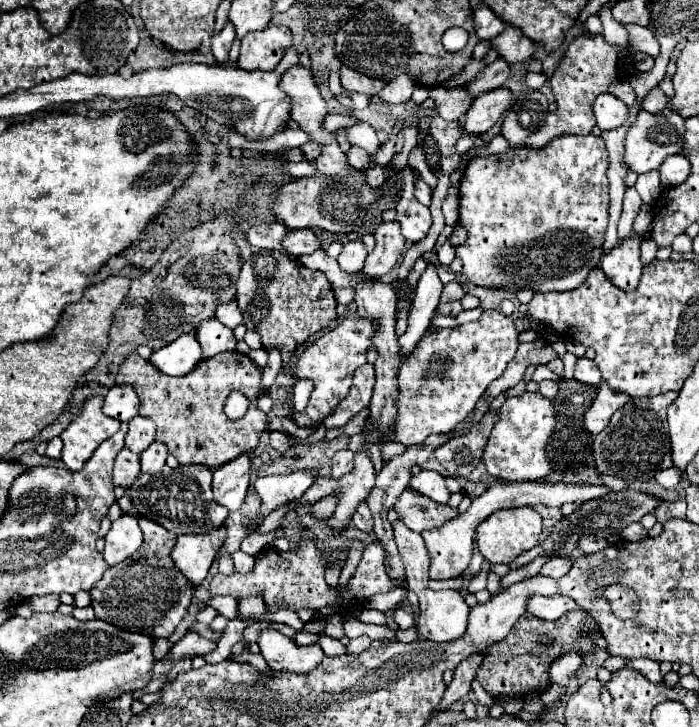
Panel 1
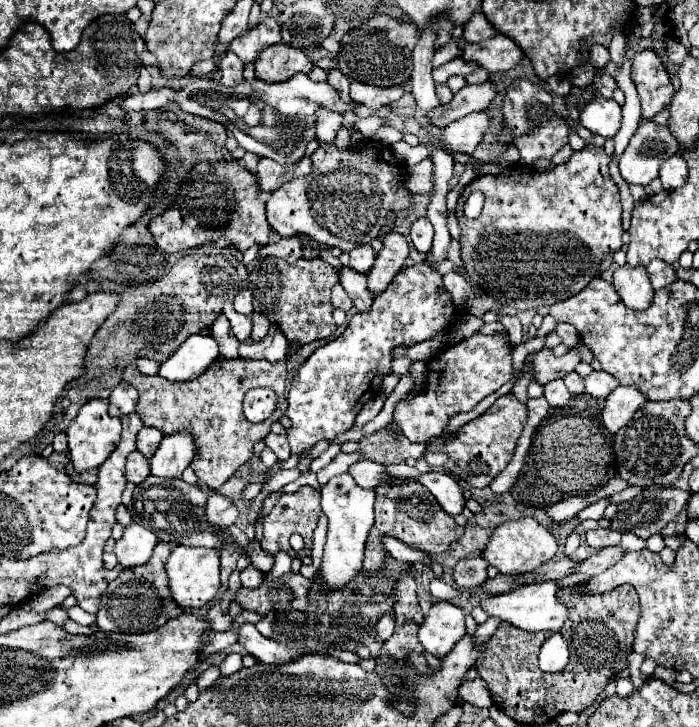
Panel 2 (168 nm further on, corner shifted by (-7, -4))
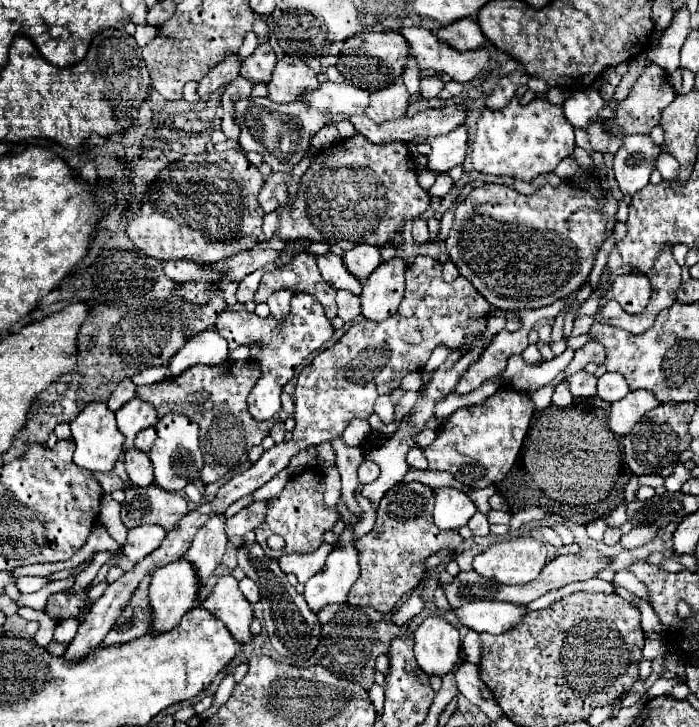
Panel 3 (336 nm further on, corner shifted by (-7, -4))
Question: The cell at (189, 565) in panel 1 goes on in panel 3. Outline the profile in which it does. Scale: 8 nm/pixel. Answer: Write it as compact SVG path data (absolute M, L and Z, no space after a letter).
M182 558L158 568L152 574L150 582L150 606L154 610L152 632L166 632L168 628L174 628L180 622L180 618L198 604L198 598L198 578L194 578L194 564L190 564L190 560Z

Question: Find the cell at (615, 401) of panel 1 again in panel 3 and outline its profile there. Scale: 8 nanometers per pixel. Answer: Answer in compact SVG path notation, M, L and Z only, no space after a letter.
M634 390L628 392L622 400L612 402L610 406L610 430L614 434L628 434L632 426L652 408L656 408L660 402L654 398L652 392L646 390Z

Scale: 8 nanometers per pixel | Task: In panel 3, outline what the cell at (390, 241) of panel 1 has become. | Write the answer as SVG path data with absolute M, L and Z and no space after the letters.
M400 256L384 260L362 288L362 316L368 320L386 320L392 316L404 296L406 262Z

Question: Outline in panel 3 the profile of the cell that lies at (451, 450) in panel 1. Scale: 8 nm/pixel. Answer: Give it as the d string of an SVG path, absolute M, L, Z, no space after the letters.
M508 386L500 388L494 396L474 408L460 408L438 428L436 440L422 448L428 470L452 472L456 480L472 486L486 488L498 484L514 466L524 436L534 414L534 404L526 392L516 392Z

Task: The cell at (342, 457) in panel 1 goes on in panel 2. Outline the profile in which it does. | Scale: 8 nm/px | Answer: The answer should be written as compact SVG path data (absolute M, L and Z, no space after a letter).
M360 460L360 462L352 464L348 472L356 480L356 484L362 486L362 488L372 488L374 490L384 480L388 480L386 466L384 464L378 464L378 462L370 462L370 460Z

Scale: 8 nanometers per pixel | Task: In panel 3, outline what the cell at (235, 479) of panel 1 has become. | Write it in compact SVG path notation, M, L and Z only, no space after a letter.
M214 516L206 522L206 526L202 526L194 540L192 546L186 552L186 558L196 566L198 570L198 578L200 578L200 586L206 584L208 576L214 572L216 564L220 562L222 554L226 552L226 516Z

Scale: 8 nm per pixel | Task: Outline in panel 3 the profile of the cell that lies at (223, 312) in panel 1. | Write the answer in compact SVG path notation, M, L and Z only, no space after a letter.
M256 270L256 272L252 272L250 276L246 276L246 278L240 282L240 288L238 288L238 292L236 292L240 304L244 304L244 302L248 302L248 300L254 298L254 292L256 292L262 276L264 276L264 270Z

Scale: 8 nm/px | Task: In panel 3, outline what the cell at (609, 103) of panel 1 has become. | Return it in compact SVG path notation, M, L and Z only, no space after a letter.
M586 88L586 90L578 90L574 92L562 106L564 116L568 118L568 122L574 128L580 130L588 130L592 122L598 120L600 110L604 108L606 100L598 94L598 90L594 88Z

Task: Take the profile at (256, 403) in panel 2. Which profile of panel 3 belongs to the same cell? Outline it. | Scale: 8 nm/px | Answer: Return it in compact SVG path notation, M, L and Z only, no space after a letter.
M306 292L294 294L292 310L290 310L288 320L284 322L284 328L280 328L272 316L270 318L258 318L256 314L248 314L246 310L240 310L240 312L224 310L216 320L216 330L222 338L228 340L230 352L234 348L238 348L240 344L260 342L260 346L262 346L260 354L255 358L255 362L258 362L260 366L262 376L248 396L248 412L256 420L272 420L280 412L282 386L294 376L296 366L300 366L314 350L320 350L324 346L324 342L334 332L330 320L324 314L322 304L318 304L318 300Z

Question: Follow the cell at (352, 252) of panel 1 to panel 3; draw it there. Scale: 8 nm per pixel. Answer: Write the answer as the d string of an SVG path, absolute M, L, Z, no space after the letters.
M360 244L358 248L348 250L342 260L344 260L344 264L348 266L348 270L350 270L360 282L364 282L364 280L370 276L370 272L382 262L378 246L368 246L368 244Z

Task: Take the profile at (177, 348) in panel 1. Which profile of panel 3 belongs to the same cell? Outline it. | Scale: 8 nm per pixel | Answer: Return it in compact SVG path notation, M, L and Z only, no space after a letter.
M216 330L192 336L170 360L170 376L176 378L196 364L222 364L228 360L228 344Z

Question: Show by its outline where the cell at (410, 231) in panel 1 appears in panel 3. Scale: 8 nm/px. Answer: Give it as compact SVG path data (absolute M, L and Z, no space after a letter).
M416 218L414 224L412 224L412 238L418 242L418 244L424 244L424 242L430 242L430 230L428 230L428 224L424 218Z

